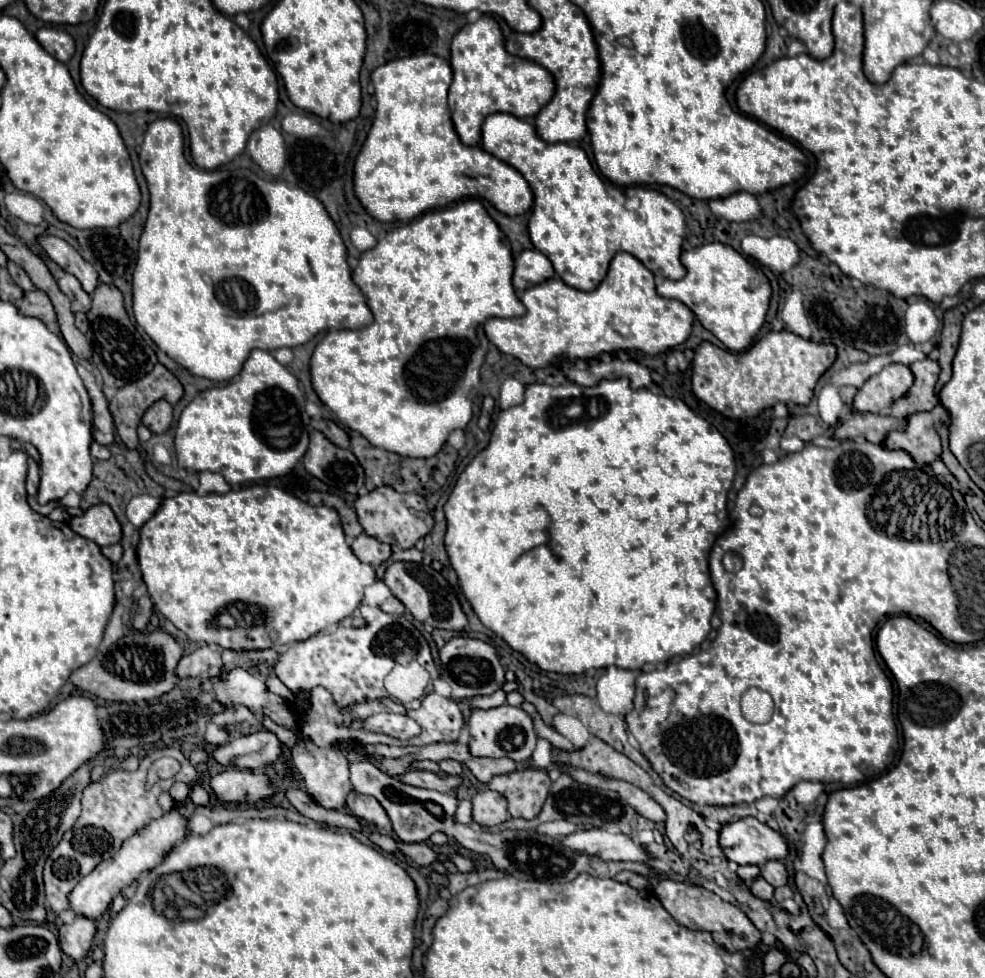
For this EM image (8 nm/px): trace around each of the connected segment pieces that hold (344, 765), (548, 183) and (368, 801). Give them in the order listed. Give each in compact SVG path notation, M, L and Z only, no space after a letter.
M263 718L263 726L271 732L275 732L289 748L291 756L293 756L293 764L297 768L297 774L301 776L307 794L323 808L327 810L341 810L345 804L345 796L351 790L351 780L349 780L349 760L345 758L345 752L339 746L329 746L329 748L319 748L315 744L311 744L311 740L303 740L299 738L295 732L281 728L279 724L275 724L271 718Z
M497 112L497 114L491 114L491 116L487 116L487 118L483 120L483 124L481 124L481 146L483 146L485 152L493 154L495 158L499 158L499 160L503 160L505 164L513 166L515 170L519 170L519 172L523 174L523 178L529 182L529 186L531 186L531 190L533 190L533 200L535 200L535 204L533 204L533 214L531 214L529 226L527 226L527 228L529 228L531 242L533 242L533 246L535 246L539 252L543 252L543 254L551 260L551 264L553 264L553 268L555 268L555 274L557 274L567 286L577 288L577 290L595 290L595 288L599 286L599 282L605 278L611 258L613 258L619 250L633 254L633 256L635 256L647 270L651 270L655 276L663 276L663 278L667 278L667 280L681 280L681 278L685 276L685 268L683 268L683 264L679 262L679 256L681 256L681 244L683 244L686 239L687 225L683 212L680 208L677 208L675 202L673 202L671 198L667 198L665 194L655 189L645 188L645 186L615 186L615 184L603 180L603 178L593 170L593 166L591 166L591 162L587 160L587 154L585 154L583 148L579 148L579 146L569 146L569 144L563 144L563 142L561 142L561 144L547 144L547 142L543 142L543 140L537 136L533 124L529 124L529 122L525 122L525 120L519 120L519 118L511 116L511 114L501 114L501 112Z
M351 790L351 794L347 796L347 806L349 806L353 816L363 818L363 820L367 820L379 828L385 828L389 824L387 812L383 810L383 806L373 796L365 796L365 794Z

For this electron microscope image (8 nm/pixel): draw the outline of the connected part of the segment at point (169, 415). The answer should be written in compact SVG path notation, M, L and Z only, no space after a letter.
M157 400L143 416L143 424L155 434L167 432L171 420L173 420L173 410L171 410L171 404L165 400Z

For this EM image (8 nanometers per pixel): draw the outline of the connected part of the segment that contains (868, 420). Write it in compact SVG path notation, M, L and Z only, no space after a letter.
M855 414L855 422L841 424L835 430L835 438L845 440L845 438L865 436L867 440L871 440L875 444L883 444L883 440L887 438L887 432L891 432L891 430L903 432L905 426L907 426L905 418L883 416L883 414Z

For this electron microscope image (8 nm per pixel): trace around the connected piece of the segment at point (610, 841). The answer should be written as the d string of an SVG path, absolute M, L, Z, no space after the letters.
M601 828L577 830L573 834L561 836L561 844L567 844L573 852L583 852L587 856L599 856L601 860L647 860L647 852L643 846L635 844L625 834L611 834Z

